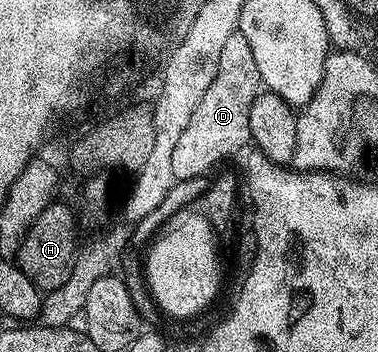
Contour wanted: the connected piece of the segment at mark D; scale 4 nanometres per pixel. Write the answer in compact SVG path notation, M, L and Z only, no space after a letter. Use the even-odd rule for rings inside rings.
M237 32L229 36L229 40L225 40L225 45L221 47L217 74L213 76L213 82L206 89L205 96L201 96L201 104L197 104L193 116L189 116L185 132L181 132L177 144L173 147L175 179L183 183L190 178L199 178L202 174L210 175L222 158L237 153L243 145L251 142L249 108L253 108L253 100L260 93L261 81L256 59L245 36Z

